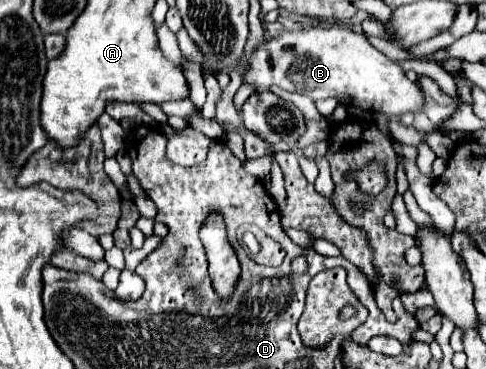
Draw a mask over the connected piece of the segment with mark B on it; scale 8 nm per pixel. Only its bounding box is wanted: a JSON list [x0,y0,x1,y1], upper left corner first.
[243,27,425,115]

